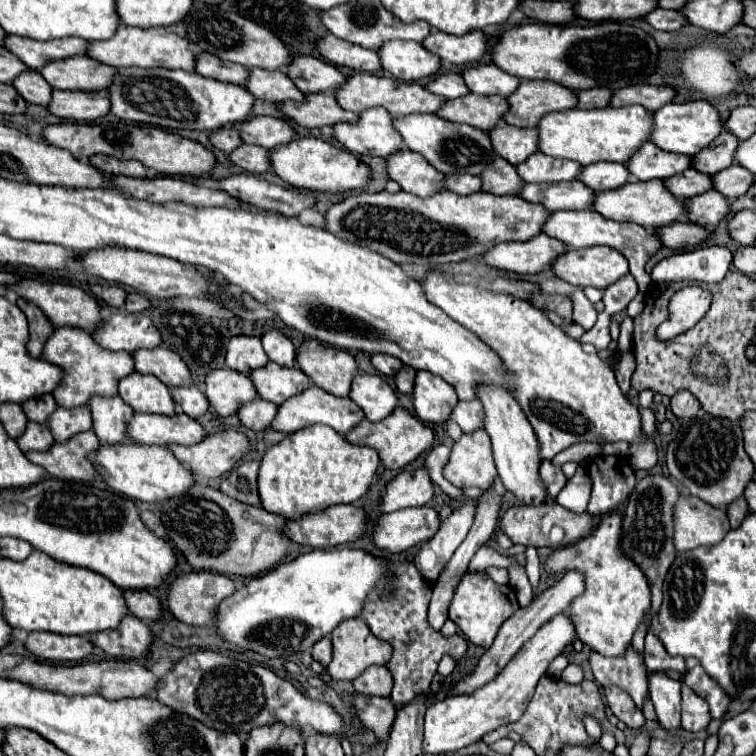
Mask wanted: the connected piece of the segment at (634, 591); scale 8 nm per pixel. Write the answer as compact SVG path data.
M611 512L599 522L591 536L553 552L547 560L547 572L551 574L563 574L567 570L579 570L585 574L587 588L571 602L567 610L575 620L579 640L603 656L625 656L637 628L643 622L651 624L649 584L645 574L619 550L619 536L621 514Z

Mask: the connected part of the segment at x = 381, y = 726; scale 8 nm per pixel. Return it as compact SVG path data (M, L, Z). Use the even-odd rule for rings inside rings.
M357 694L353 706L357 708L357 716L365 728L373 730L381 742L389 738L389 730L395 720L395 706L391 698Z

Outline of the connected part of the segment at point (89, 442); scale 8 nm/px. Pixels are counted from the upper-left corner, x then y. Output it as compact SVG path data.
M89 430L73 436L69 442L53 444L47 452L29 452L25 454L31 462L43 466L53 478L59 480L75 480L75 482L91 482L95 480L97 468L89 462L87 454L97 452L99 448L97 436Z

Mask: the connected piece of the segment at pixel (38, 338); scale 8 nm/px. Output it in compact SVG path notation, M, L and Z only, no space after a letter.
M19 298L17 300L17 306L23 310L23 314L27 316L29 320L29 334L31 334L31 340L27 344L27 350L33 358L39 358L43 354L43 346L45 342L49 340L49 336L53 334L53 324L49 322L49 318L45 318L43 310L33 304L33 302L27 302L25 298Z

